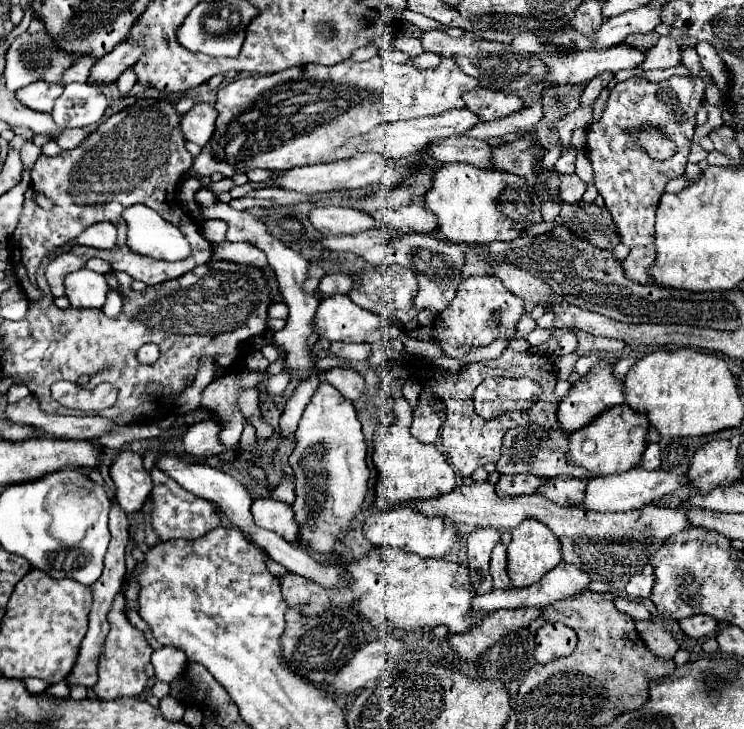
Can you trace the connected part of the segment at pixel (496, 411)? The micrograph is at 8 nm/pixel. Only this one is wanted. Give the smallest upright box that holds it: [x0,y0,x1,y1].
[472,379,540,419]

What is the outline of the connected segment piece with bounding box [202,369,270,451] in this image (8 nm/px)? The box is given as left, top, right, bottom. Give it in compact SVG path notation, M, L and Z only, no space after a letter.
M240 371L240 373L230 373L202 389L202 407L218 413L224 419L224 429L222 429L222 445L226 451L236 451L242 429L244 429L244 415L238 407L238 391L246 387L256 387L258 383L266 381L270 373L264 371Z

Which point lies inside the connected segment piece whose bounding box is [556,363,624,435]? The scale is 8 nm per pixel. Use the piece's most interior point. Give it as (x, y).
(598, 391)

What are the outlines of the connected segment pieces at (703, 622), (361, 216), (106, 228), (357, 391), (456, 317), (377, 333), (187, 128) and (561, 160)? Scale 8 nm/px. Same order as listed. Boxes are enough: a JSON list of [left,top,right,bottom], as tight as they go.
[[680,615,718,639],[310,207,378,235],[75,222,116,250],[324,367,364,401],[432,275,524,357],[312,295,392,344],[182,103,216,147],[556,147,578,175]]

